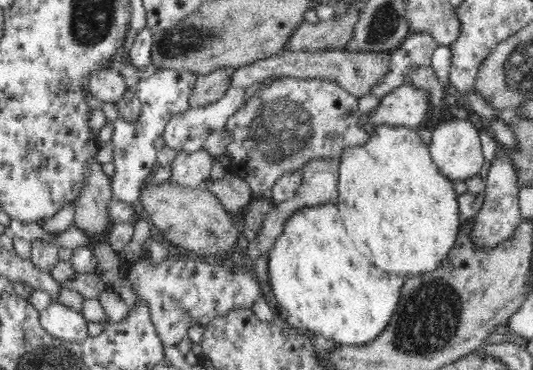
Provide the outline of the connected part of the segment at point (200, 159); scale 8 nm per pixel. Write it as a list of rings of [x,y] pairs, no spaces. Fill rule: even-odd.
[[[203,149],[192,153],[178,153],[170,165],[172,173],[168,182],[190,188],[205,186],[215,160],[210,152]]]

